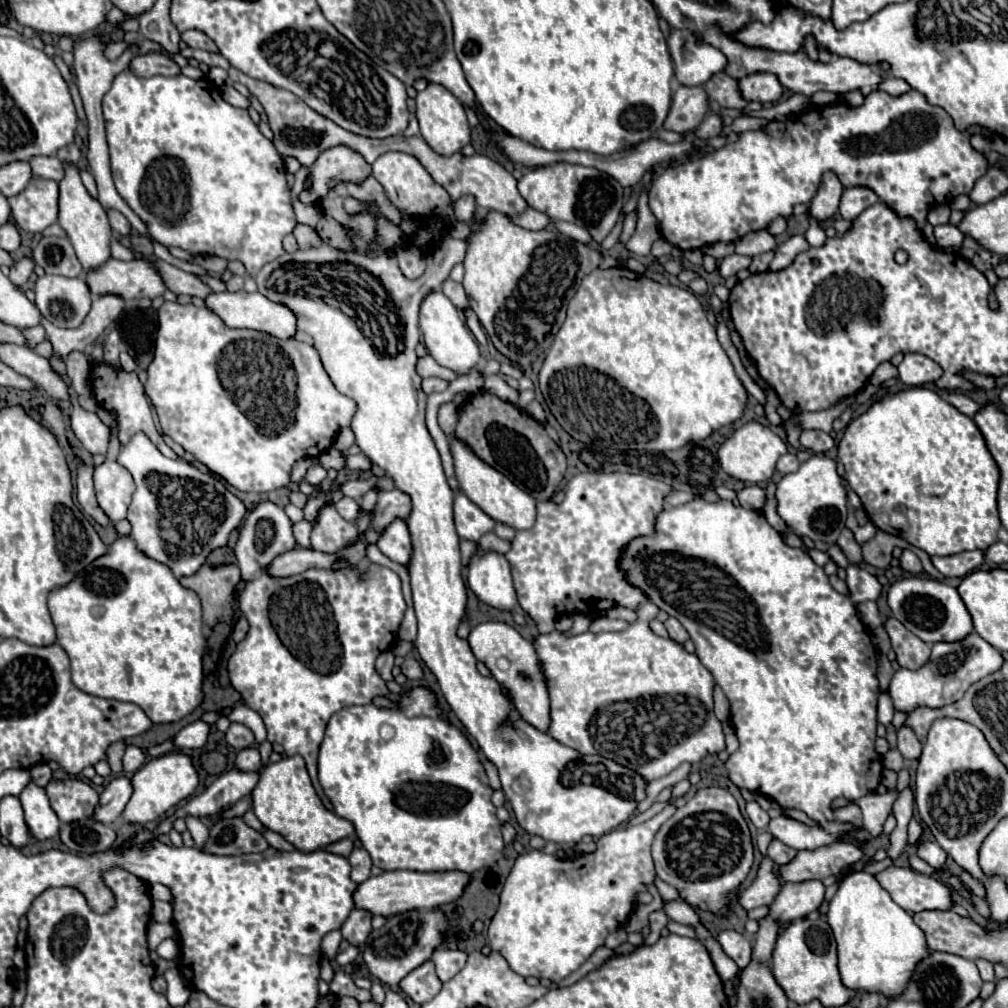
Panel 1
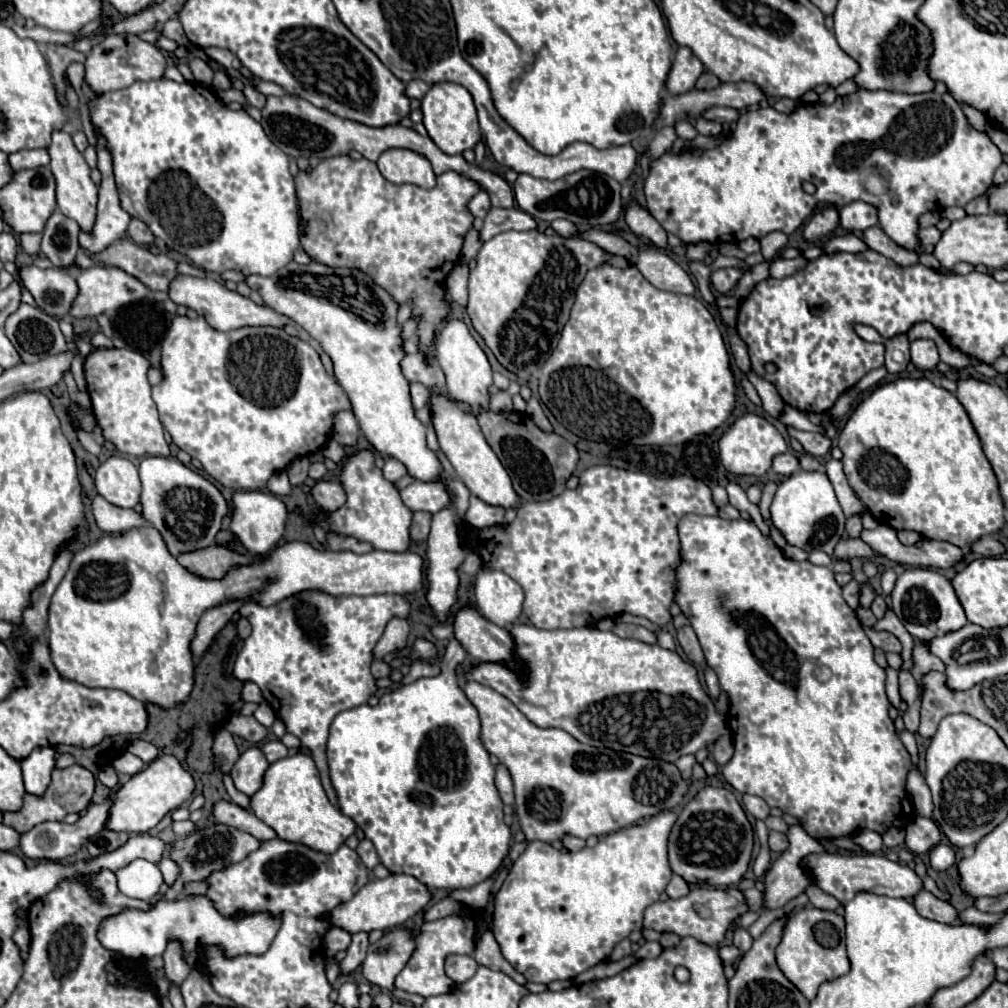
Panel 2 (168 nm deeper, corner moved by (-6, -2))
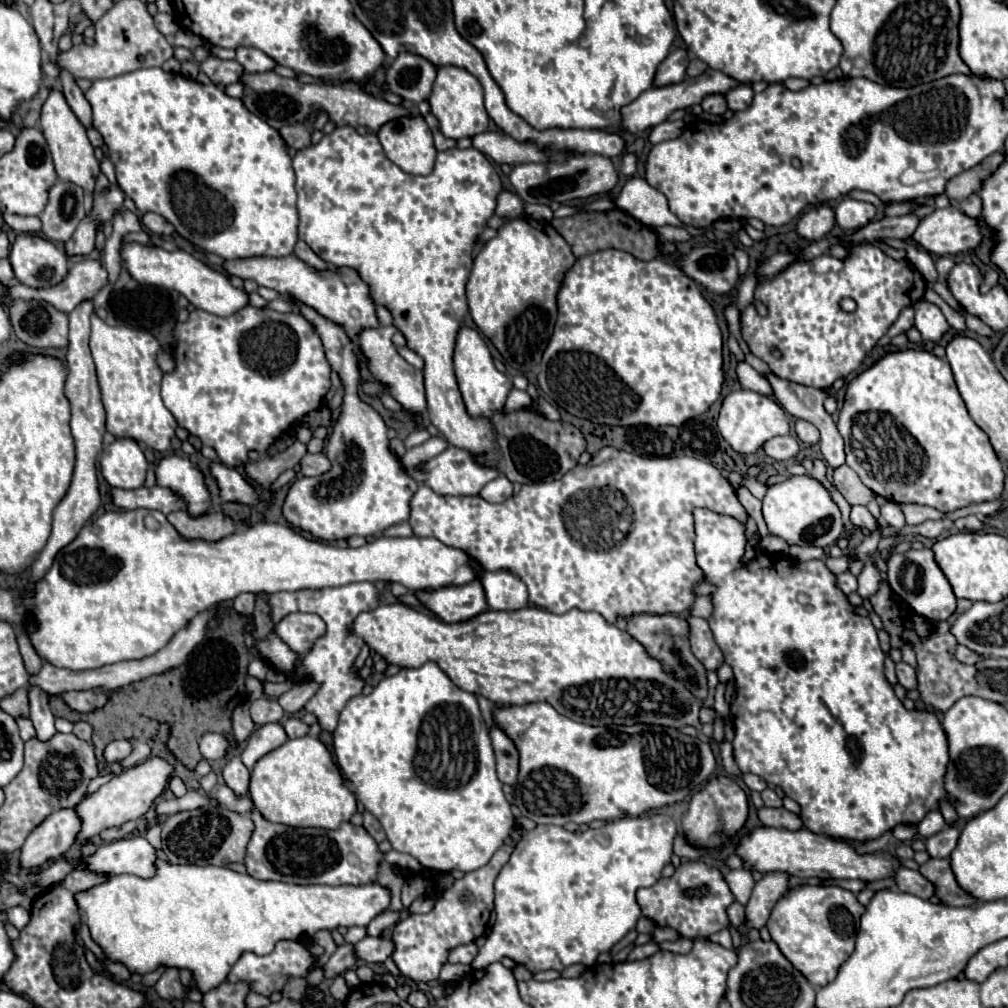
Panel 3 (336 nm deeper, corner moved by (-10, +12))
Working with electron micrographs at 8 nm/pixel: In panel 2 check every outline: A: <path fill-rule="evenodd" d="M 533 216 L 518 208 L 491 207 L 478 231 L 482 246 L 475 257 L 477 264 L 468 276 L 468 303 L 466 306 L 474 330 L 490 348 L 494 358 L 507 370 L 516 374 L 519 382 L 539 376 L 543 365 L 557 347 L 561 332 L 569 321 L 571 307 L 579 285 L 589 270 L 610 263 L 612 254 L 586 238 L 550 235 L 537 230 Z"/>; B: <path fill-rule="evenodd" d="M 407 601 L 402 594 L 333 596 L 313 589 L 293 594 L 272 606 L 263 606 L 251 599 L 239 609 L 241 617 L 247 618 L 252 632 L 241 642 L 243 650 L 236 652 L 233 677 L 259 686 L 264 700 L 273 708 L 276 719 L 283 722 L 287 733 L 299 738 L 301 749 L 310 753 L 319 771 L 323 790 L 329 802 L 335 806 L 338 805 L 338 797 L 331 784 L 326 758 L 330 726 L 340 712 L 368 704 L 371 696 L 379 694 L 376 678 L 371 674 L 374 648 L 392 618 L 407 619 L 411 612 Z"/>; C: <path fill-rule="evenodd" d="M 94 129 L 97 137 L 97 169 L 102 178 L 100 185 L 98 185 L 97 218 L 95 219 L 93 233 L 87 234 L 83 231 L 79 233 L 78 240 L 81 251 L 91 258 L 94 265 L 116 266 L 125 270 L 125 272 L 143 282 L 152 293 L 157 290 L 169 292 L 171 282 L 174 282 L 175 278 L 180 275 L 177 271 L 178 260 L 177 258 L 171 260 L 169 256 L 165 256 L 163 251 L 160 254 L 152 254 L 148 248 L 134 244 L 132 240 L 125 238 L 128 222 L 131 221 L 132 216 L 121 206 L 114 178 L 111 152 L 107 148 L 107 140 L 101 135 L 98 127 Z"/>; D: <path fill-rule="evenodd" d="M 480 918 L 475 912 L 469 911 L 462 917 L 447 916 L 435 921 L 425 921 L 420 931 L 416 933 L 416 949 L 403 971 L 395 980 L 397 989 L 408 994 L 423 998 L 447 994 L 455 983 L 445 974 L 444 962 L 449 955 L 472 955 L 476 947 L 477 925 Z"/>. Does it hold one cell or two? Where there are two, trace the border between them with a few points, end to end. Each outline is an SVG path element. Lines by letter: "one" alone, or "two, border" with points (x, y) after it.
A: two, border (535, 229), (508, 229), (496, 233), (482, 243)
B: one
C: two, border (124, 237), (121, 236), (115, 239), (98, 251), (93, 252), (86, 248), (81, 249)
D: one

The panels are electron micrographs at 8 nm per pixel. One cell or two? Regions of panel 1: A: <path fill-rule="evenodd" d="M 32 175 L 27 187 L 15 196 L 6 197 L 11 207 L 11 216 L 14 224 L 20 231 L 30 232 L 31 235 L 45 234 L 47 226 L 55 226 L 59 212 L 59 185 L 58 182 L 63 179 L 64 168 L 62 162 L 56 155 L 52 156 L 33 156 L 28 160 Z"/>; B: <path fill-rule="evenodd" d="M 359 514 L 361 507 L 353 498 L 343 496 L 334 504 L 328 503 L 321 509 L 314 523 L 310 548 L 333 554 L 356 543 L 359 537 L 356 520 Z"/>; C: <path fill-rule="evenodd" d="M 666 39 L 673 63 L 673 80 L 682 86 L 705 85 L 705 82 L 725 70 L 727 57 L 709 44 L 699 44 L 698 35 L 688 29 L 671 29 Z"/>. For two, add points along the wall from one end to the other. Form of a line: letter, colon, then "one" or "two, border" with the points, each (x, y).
A: two, border (32, 175), (36, 174), (42, 178), (50, 178), (57, 183)
B: two, border (333, 504), (336, 511), (342, 517), (355, 521)
C: one

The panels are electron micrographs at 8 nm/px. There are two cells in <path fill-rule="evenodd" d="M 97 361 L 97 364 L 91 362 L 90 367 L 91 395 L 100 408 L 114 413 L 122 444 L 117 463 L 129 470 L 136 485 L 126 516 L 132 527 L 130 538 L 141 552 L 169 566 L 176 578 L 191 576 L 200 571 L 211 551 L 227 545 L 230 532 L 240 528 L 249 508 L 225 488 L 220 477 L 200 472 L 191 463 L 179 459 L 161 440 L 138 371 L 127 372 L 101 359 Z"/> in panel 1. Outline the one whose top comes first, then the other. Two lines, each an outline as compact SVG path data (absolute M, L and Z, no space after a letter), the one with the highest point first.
M97 359L97 361L97 364L95 364L95 361L91 362L90 367L89 387L91 395L100 408L105 408L106 411L114 413L119 443L125 445L133 435L137 433L146 434L161 454L167 458L178 459L177 454L161 440L162 434L155 427L155 413L153 413L150 399L148 399L144 390L144 384L138 378L138 371L127 372L127 370L122 370L121 367L116 368L111 364L106 364L101 359Z
M137 433L125 445L122 445L118 452L117 463L129 470L136 485L126 516L132 527L130 538L141 552L154 558L157 562L169 566L178 579L181 579L181 576L191 576L200 571L201 565L206 563L207 556L211 551L227 545L230 532L240 528L241 522L248 512L249 508L242 503L240 498L225 488L220 477L213 473L200 472L182 458L165 457L147 438L146 434Z

